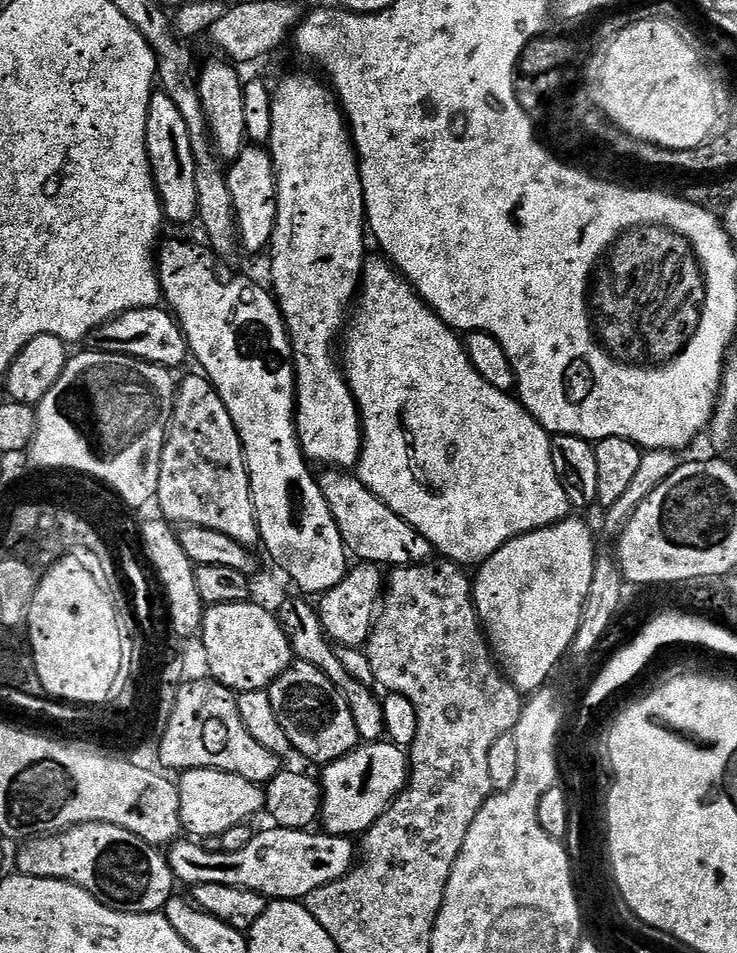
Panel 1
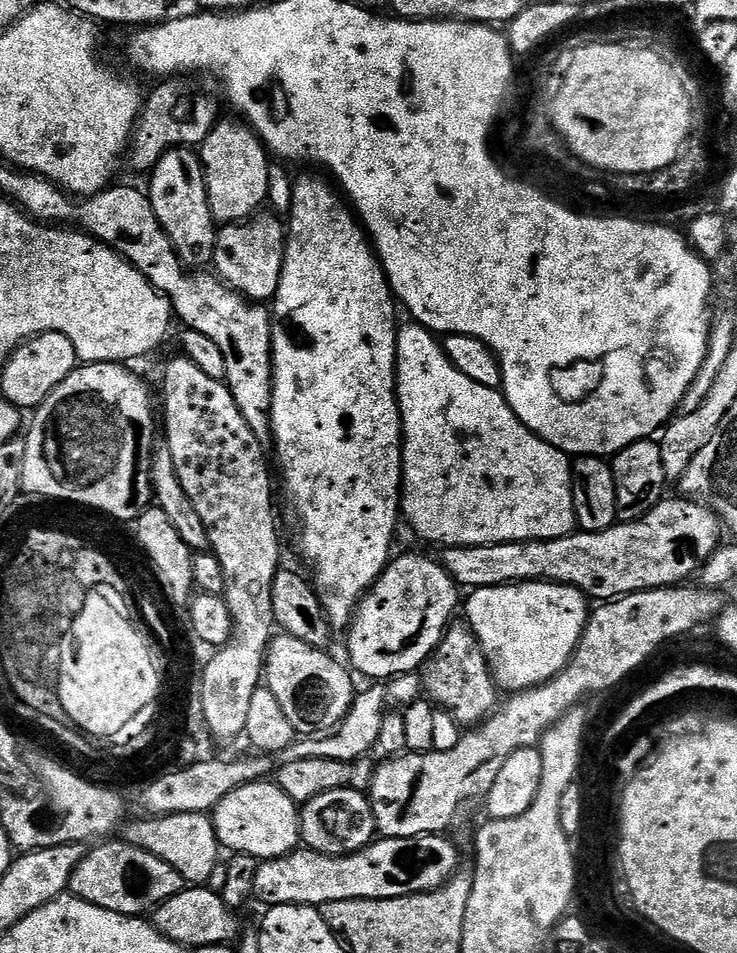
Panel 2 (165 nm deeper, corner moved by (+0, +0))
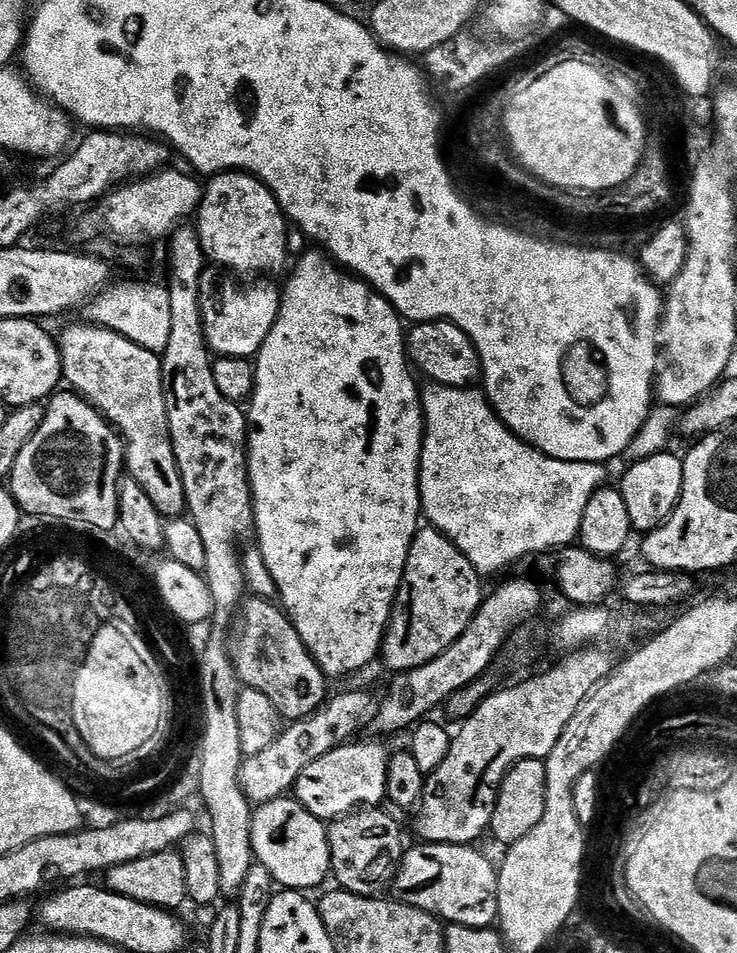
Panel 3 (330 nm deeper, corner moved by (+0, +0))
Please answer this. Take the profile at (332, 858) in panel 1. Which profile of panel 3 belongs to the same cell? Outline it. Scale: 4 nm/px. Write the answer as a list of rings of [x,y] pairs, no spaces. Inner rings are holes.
[[[418,842],[417,845],[407,847],[404,854],[401,856],[400,867],[396,871],[396,875],[392,880],[392,887],[394,886],[393,895],[403,904],[412,905],[416,909],[420,909],[423,912],[430,913],[432,916],[441,920],[446,924],[460,924],[464,928],[489,928],[496,921],[498,916],[498,909],[496,907],[497,902],[497,882],[498,882],[498,870],[495,863],[492,864],[482,853],[478,852],[473,845],[469,844],[452,844],[452,843],[427,843]]]

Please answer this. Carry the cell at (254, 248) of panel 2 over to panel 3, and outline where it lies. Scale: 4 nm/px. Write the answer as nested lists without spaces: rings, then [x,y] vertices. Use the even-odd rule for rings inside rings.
[[[205,278],[200,282],[200,302],[205,309],[213,308],[220,316],[204,317],[204,340],[209,349],[217,357],[233,356],[243,360],[255,357],[280,313],[281,289],[268,281],[271,279],[260,278],[255,282],[240,282],[244,284],[224,284],[212,292],[210,280]]]

